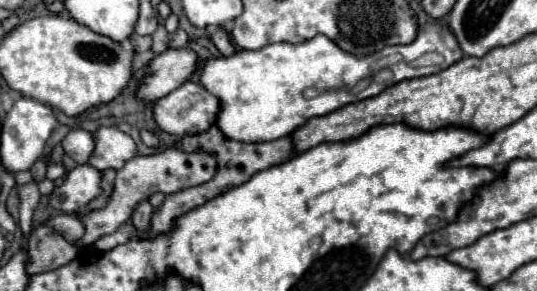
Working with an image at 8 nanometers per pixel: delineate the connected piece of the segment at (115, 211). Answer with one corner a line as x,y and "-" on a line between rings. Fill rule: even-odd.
167,148
165,152
151,154
151,156
131,158
121,170
117,170
113,192
107,200
107,206
101,208
101,210
91,210
91,212
77,214
79,222
85,226
85,234
83,234
83,238
79,238
75,242
75,246
87,248
95,240
99,240
101,236
113,234
123,222
127,222
131,218
131,212
137,206
137,202
149,198
155,192
173,194
173,192
179,192
181,188
197,186
197,184
203,184
203,182
211,180
213,172
215,172
215,166
217,164
213,164
213,156
205,156
205,152
185,154
185,152
177,152
177,148

